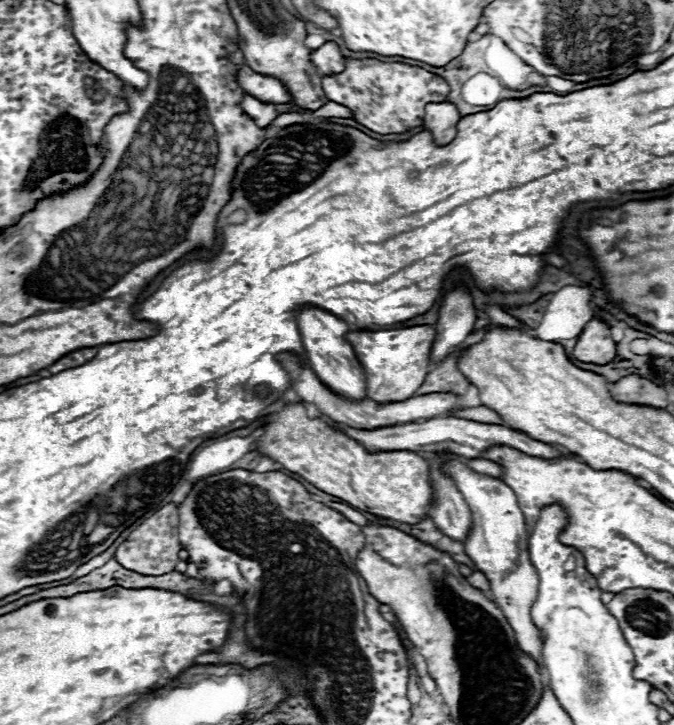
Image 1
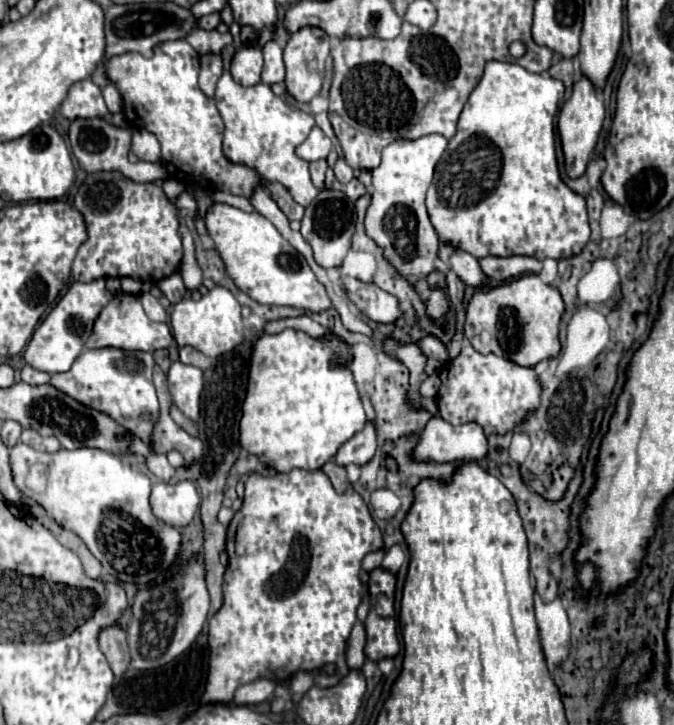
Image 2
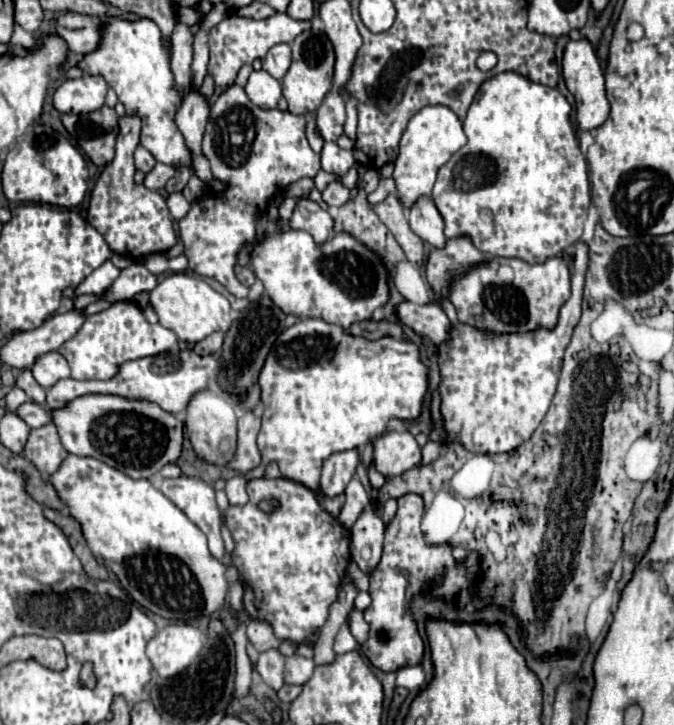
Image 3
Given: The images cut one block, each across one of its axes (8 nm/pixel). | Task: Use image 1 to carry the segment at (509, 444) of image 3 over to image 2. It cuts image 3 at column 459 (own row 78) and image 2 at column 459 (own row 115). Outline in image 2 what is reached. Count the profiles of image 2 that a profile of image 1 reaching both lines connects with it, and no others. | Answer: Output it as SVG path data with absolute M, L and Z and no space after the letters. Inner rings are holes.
M464 342L460 354L438 368L442 380L438 390L440 416L450 424L476 422L486 436L508 434L522 426L540 408L542 384L534 368L518 366L510 358L496 354L480 354L470 342Z

